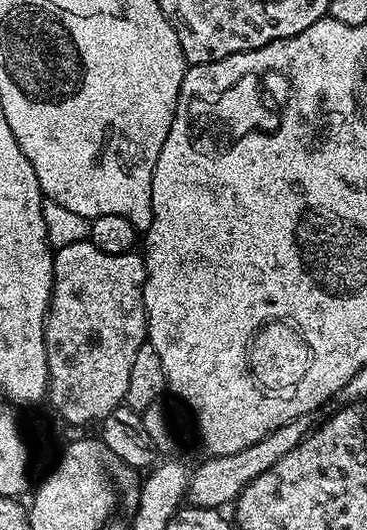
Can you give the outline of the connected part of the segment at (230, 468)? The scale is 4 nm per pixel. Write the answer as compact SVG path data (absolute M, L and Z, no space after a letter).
M309 417L291 419L283 423L283 427L275 427L275 431L268 437L259 439L251 447L243 451L235 451L235 455L223 455L222 457L204 458L205 462L196 470L195 468L189 475L189 488L187 490L187 501L192 507L203 507L204 509L221 509L225 505L232 506L237 500L238 494L251 479L255 479L275 462L283 457L287 451L291 451L302 439L311 431Z

